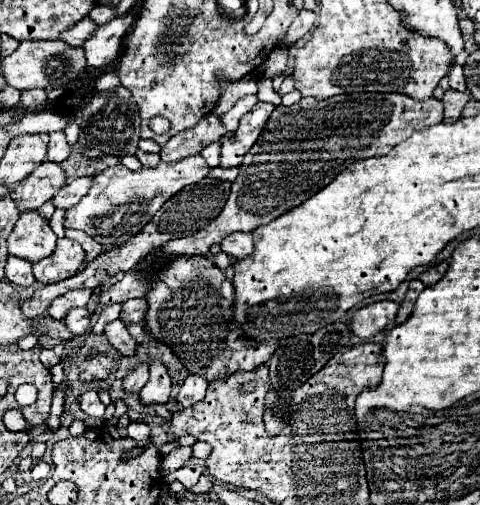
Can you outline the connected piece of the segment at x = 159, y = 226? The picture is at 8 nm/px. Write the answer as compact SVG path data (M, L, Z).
M202 179L198 185L190 185L190 187L184 187L180 193L176 193L174 197L170 197L160 209L158 213L152 217L152 221L136 235L132 237L128 243L124 243L122 247L116 247L112 251L106 251L102 253L100 257L96 257L84 271L60 281L60 283L52 283L52 285L44 285L42 289L36 289L34 295L30 299L26 299L22 303L22 313L24 317L38 317L42 315L48 305L54 301L54 297L62 295L64 291L68 289L84 289L84 287L90 287L94 289L96 285L102 285L104 283L104 277L106 275L114 275L118 271L130 271L134 269L148 253L156 251L160 245L164 245L166 241L170 239L178 239L178 237L186 237L188 233L196 233L200 229L204 229L210 221L214 221L218 217L218 213L222 211L226 199L228 199L228 193L230 193L230 181L220 181L220 179Z

